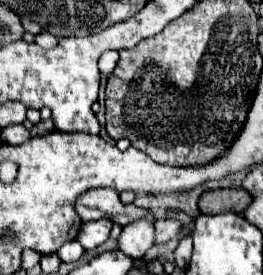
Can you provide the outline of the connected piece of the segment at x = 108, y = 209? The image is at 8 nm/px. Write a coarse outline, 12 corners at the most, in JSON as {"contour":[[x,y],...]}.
{"contour":[[110,188],[84,192],[76,202],[82,222],[108,218],[120,226],[146,218],[150,210],[124,206]]}

